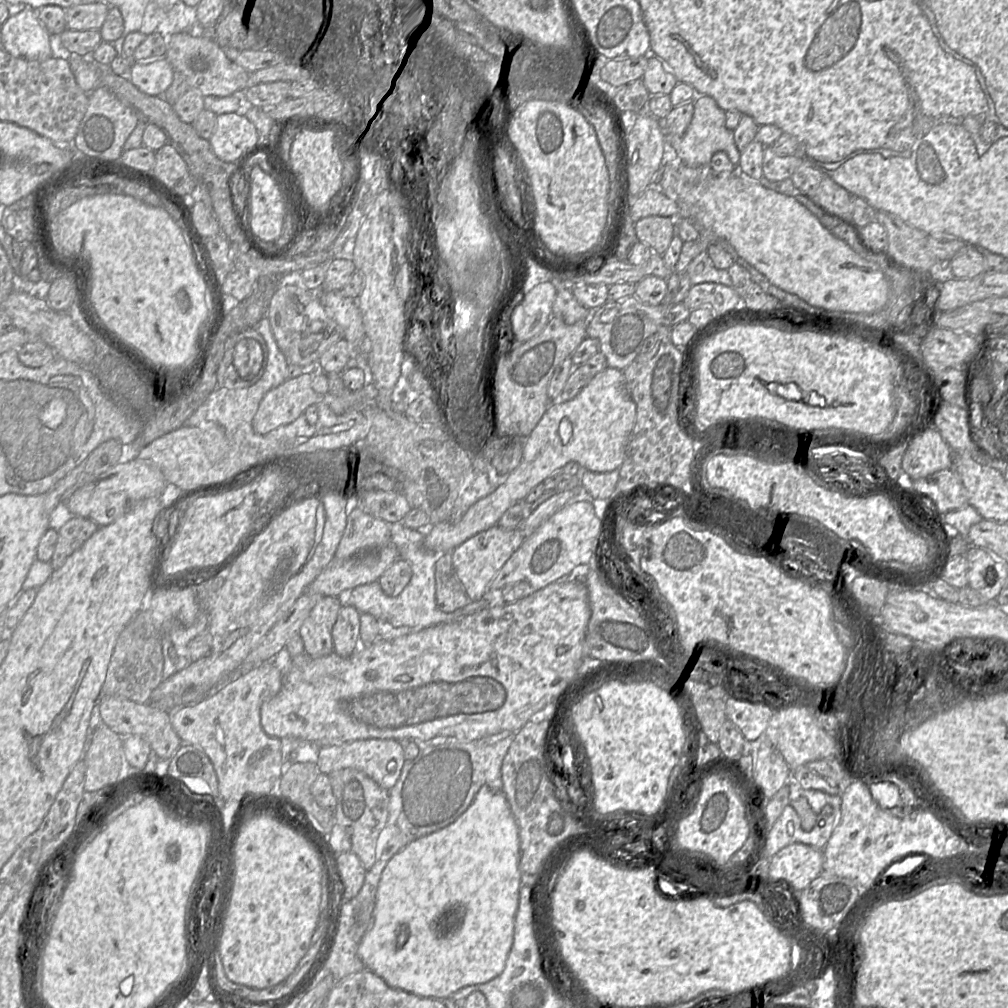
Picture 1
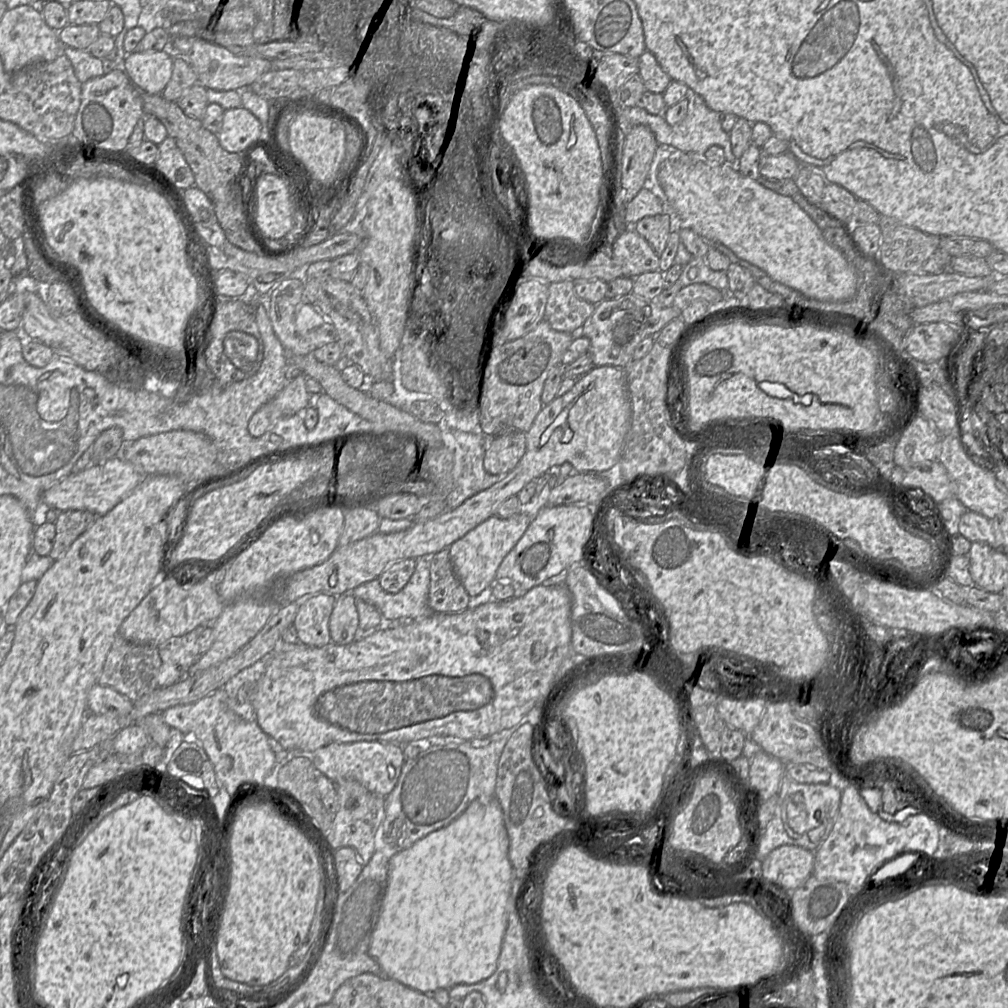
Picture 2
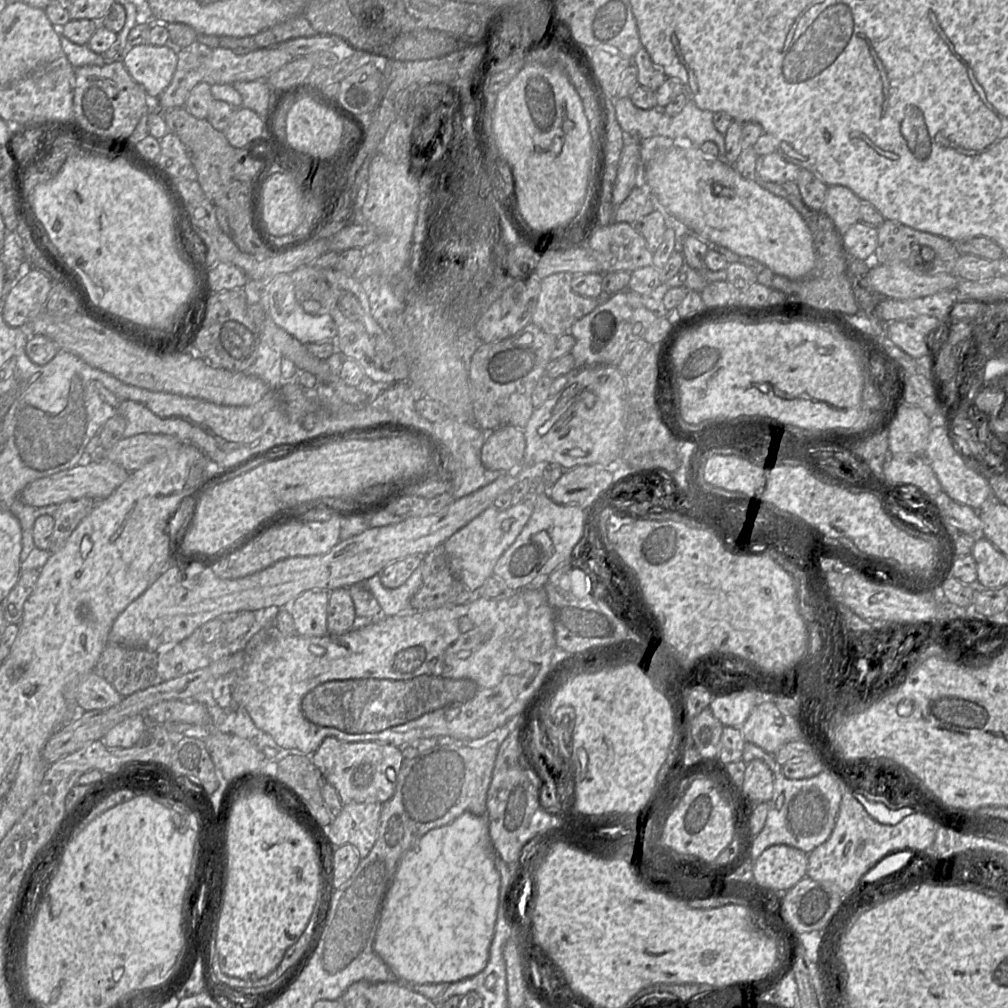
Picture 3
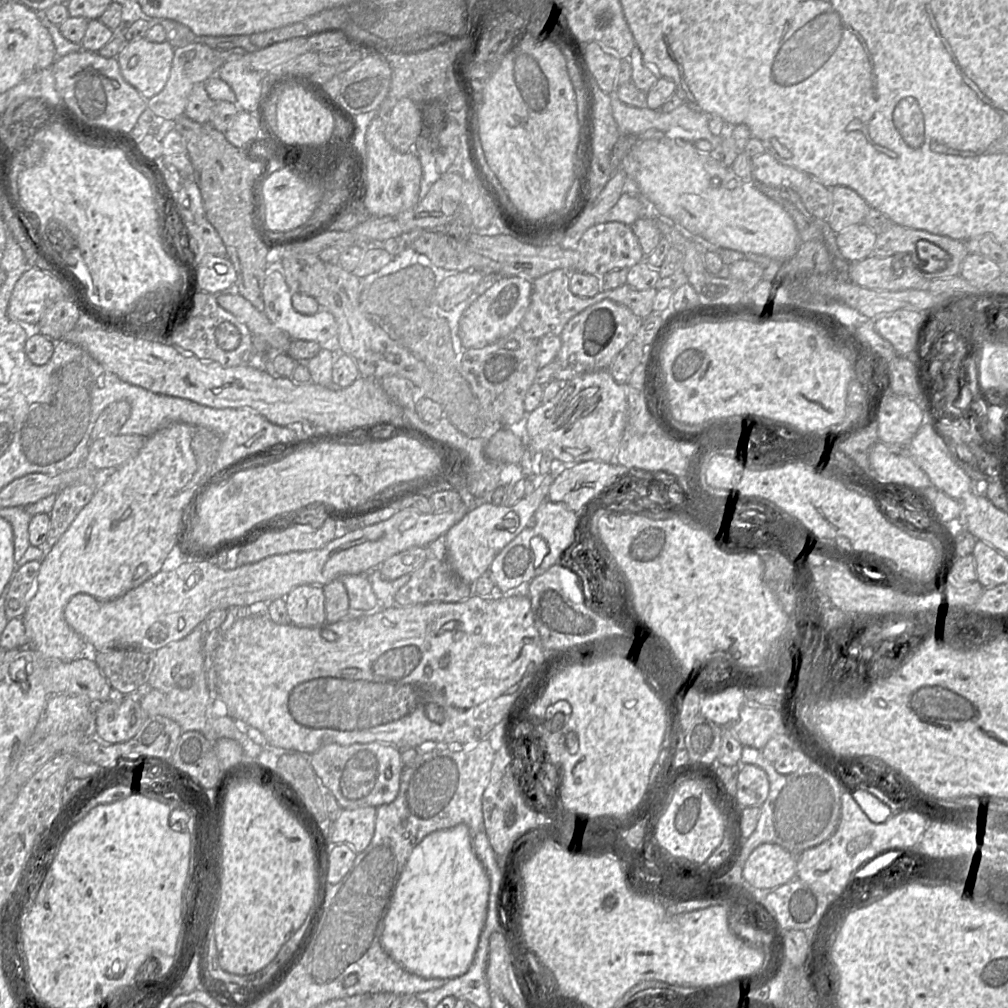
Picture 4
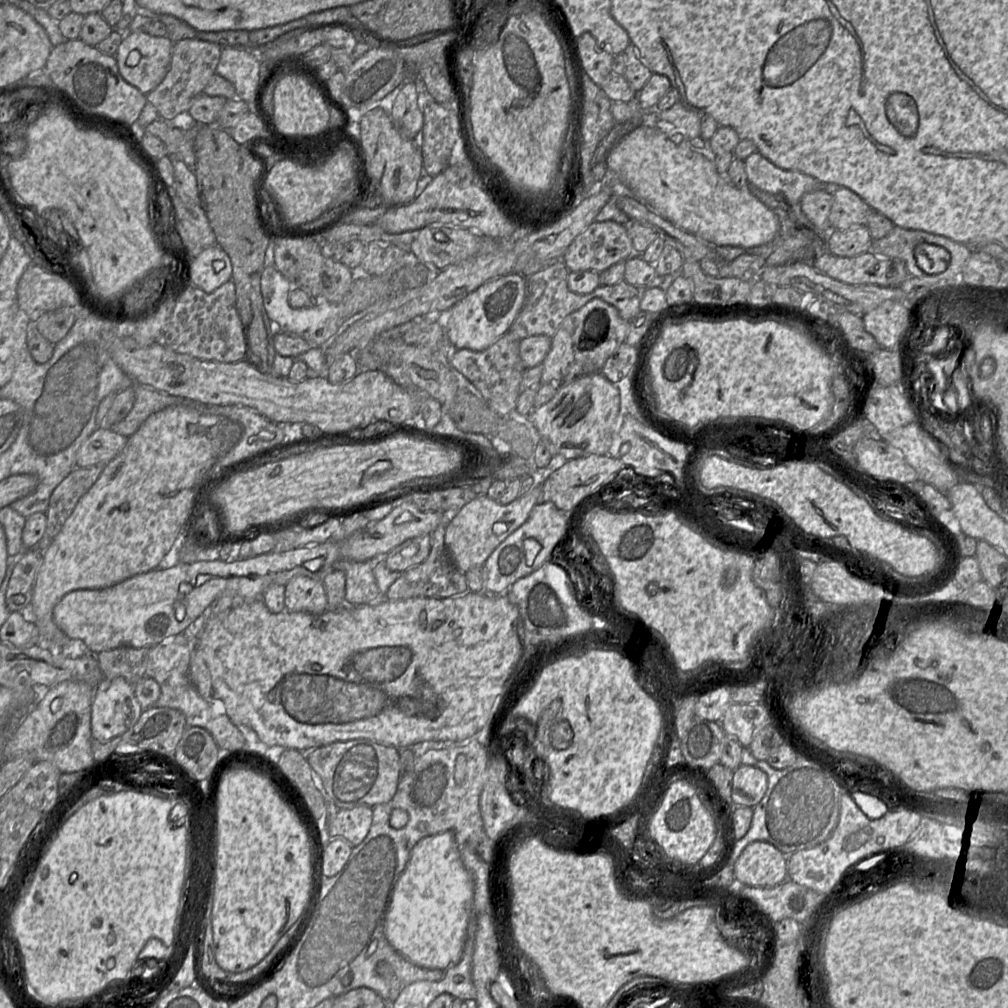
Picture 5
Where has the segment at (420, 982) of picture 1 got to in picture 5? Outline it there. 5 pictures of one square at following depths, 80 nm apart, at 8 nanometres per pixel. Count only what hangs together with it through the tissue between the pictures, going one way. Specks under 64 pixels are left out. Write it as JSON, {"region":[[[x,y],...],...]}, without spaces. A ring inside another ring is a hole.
{"region":[[[442,832],[419,840],[394,884],[385,911],[385,938],[411,963],[447,970],[462,958],[471,912],[473,881],[465,869],[455,836]]]}

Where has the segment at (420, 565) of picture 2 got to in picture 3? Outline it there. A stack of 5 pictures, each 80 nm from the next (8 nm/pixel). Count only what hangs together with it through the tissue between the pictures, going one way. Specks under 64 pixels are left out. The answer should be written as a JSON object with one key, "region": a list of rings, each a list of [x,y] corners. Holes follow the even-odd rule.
{"region":[[[421,566],[401,586],[389,589],[383,586],[379,574],[362,583],[376,598],[383,616],[403,615],[407,611],[423,611],[412,609],[410,600],[422,585]]]}

